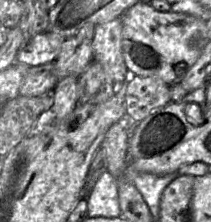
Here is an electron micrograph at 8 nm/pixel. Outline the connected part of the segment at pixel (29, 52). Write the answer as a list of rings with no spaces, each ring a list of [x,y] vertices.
[[[52,32],[37,34],[18,51],[17,62],[29,66],[54,62],[64,40],[62,36]]]

